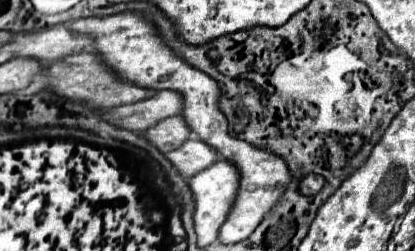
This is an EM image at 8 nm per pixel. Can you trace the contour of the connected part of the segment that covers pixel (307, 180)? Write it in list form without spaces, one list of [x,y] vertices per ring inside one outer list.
[[[306,174],[298,186],[298,192],[302,194],[316,194],[324,186],[324,178],[318,174]]]

